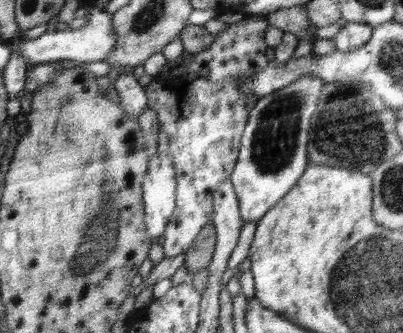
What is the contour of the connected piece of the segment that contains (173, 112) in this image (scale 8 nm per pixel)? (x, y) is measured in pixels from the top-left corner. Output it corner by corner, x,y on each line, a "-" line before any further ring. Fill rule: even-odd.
246,16
241,21
230,23
222,32
217,33
214,42
208,48
194,54
194,58
187,63
183,74
178,76
179,79
157,77
145,88
147,107
158,115
159,132
166,133
170,140
169,151
177,181
175,209
163,233
162,245
165,257
176,257
180,253
186,253
198,232
212,221
214,191
222,181
229,179
239,156
241,136
247,125
248,114
259,101
255,95
247,95
247,97
241,95
245,78
250,78
271,65
266,58
268,44
264,40
266,29
270,26
266,16
260,18
-
174,81
176,83
183,81
183,83
175,87

